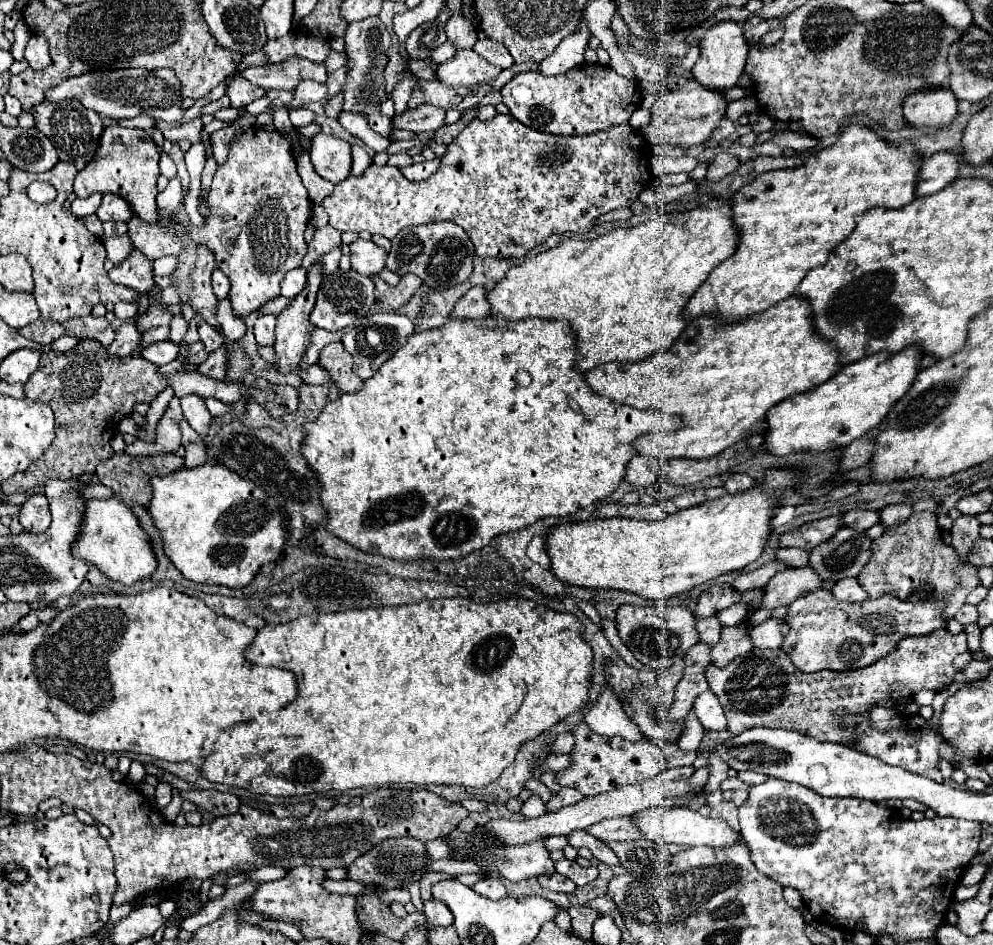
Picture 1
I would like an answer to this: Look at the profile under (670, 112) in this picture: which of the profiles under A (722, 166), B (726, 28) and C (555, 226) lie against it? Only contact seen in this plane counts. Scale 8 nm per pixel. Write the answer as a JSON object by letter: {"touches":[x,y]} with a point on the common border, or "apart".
{"A":"apart","B":{"touches":[707,87]},"C":{"touches":[645,138]}}

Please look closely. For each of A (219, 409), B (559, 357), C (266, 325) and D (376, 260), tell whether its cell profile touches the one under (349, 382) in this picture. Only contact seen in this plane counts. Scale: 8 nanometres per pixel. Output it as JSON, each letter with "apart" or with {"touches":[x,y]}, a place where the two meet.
{"A":"apart","B":{"touches":[355,391]},"C":"apart","D":"apart"}

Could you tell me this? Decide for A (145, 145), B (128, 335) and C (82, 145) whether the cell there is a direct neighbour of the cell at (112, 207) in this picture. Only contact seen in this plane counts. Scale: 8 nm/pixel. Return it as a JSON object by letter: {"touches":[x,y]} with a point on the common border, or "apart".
{"A":{"touches":[122,199]},"B":"apart","C":"apart"}

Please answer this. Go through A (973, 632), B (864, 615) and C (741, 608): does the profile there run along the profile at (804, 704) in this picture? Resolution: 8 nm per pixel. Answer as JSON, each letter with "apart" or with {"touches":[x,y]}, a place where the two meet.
{"A":{"touches":[966,640]},"B":{"touches":[856,668]},"C":"apart"}

